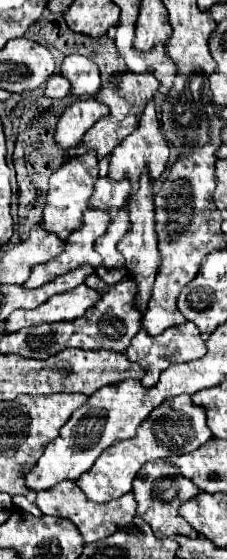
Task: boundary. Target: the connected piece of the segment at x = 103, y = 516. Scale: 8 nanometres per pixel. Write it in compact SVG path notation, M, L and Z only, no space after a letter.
M64 479L56 487L38 491L34 495L34 503L38 505L38 509L44 515L56 515L56 517L72 519L72 523L76 523L76 527L82 533L86 543L92 543L92 541L98 541L98 539L104 539L104 537L116 533L120 527L132 523L132 519L136 517L136 499L134 499L132 491L122 495L120 499L114 499L108 503L94 503L84 495L84 491L72 479Z

